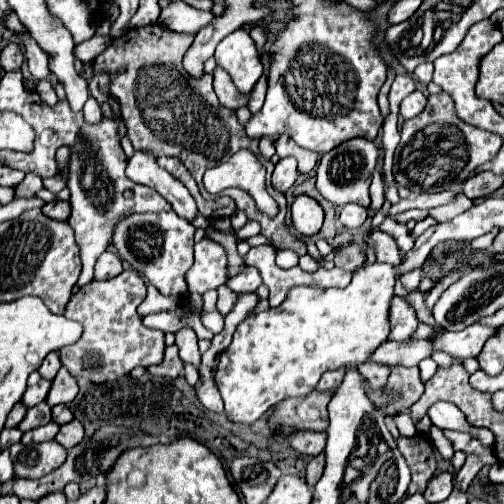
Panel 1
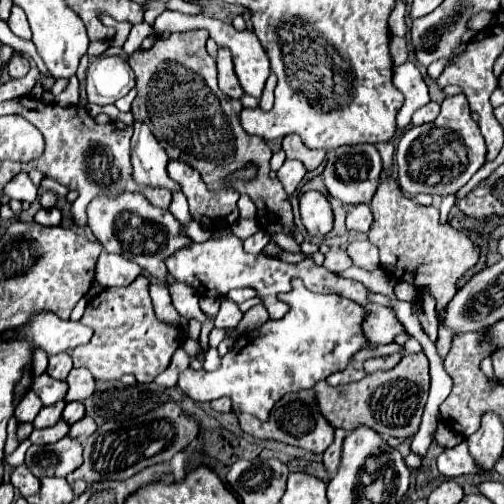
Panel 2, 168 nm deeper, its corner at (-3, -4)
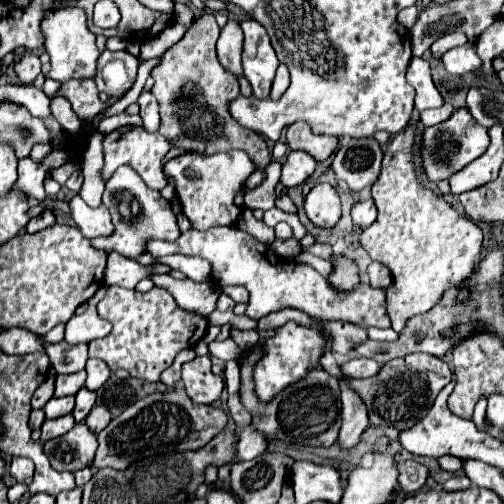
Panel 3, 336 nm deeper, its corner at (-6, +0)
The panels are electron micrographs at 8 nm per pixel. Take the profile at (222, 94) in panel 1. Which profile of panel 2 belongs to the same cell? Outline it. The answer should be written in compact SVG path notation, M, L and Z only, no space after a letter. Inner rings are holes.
M218 48L216 66L218 66L218 84L220 84L220 90L226 96L230 96L230 98L242 98L244 90L240 88L240 82L236 78L234 64L232 64L232 54L228 54L226 48Z

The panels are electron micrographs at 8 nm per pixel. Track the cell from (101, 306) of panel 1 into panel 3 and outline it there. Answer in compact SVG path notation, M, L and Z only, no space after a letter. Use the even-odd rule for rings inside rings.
M111 286L107 296L97 304L97 310L101 318L107 318L113 324L113 330L109 336L87 344L89 358L103 360L111 372L127 370L131 376L147 382L159 382L161 372L173 364L175 356L183 348L193 348L207 330L207 318L181 310L173 296L163 288L153 288L143 294Z

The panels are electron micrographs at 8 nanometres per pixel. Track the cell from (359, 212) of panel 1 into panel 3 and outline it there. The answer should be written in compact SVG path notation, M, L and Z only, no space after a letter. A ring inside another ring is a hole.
M373 198L357 202L351 208L351 218L353 218L353 224L357 224L361 228L371 226L375 222L375 218L377 218L377 210L375 210L375 204L373 204Z

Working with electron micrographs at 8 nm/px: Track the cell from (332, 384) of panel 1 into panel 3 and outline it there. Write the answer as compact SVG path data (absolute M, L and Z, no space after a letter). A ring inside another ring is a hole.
M351 358L347 362L341 364L341 372L349 378L371 378L375 376L375 372L379 372L379 366L375 360L369 358Z

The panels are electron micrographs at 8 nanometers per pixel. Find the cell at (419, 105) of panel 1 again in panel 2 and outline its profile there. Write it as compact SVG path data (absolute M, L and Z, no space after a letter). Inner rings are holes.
M430 102L430 104L426 104L424 108L420 108L420 110L412 116L412 124L414 124L414 126L420 126L420 124L426 124L426 122L432 122L432 120L436 120L438 114L440 114L440 104Z

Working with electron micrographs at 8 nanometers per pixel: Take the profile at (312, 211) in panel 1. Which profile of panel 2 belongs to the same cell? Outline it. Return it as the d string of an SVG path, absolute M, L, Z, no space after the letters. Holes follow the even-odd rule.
M306 192L300 196L302 224L310 236L326 236L332 230L332 206L322 192Z

